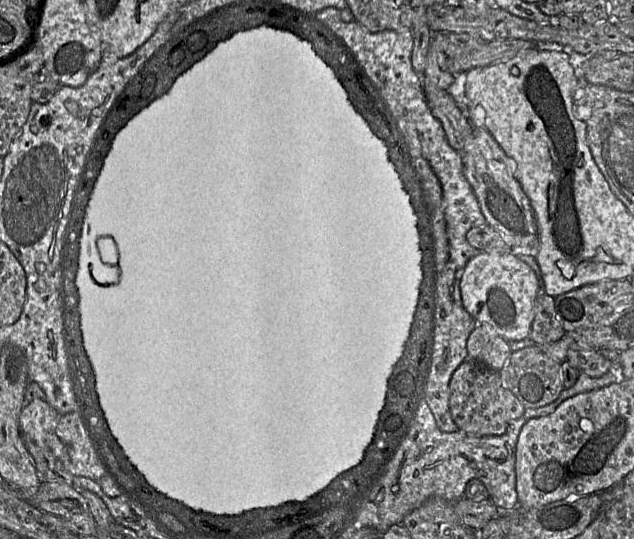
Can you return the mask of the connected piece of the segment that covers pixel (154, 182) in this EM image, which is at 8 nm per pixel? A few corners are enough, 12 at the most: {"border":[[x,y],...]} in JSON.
{"border":[[311,44],[116,136],[76,286],[118,443],[239,514],[356,465],[422,273]]}

